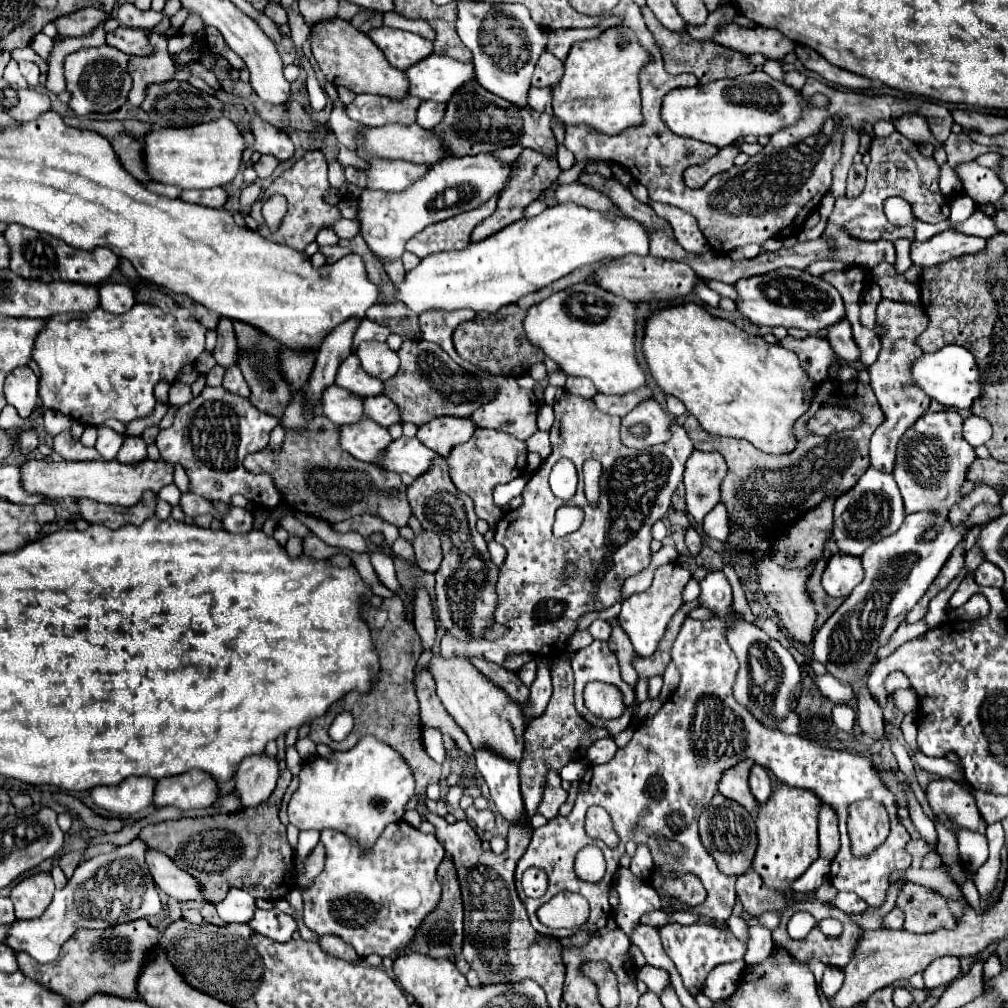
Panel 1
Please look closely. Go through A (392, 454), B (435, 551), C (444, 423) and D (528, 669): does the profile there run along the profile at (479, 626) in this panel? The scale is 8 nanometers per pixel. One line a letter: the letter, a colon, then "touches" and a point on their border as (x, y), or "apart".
A: touches (427, 470)
B: touches (440, 545)
C: touches (440, 455)
D: apart

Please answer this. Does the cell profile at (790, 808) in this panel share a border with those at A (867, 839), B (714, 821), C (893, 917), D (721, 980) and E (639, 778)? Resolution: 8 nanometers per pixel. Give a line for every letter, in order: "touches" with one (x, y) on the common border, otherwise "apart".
A: apart
B: touches (756, 843)
C: apart
D: apart
E: touches (804, 790)

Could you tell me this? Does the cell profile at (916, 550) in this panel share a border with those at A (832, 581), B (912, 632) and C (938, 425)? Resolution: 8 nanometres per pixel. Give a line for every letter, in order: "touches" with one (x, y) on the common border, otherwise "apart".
A: touches (862, 577)
B: touches (888, 639)
C: touches (928, 511)

